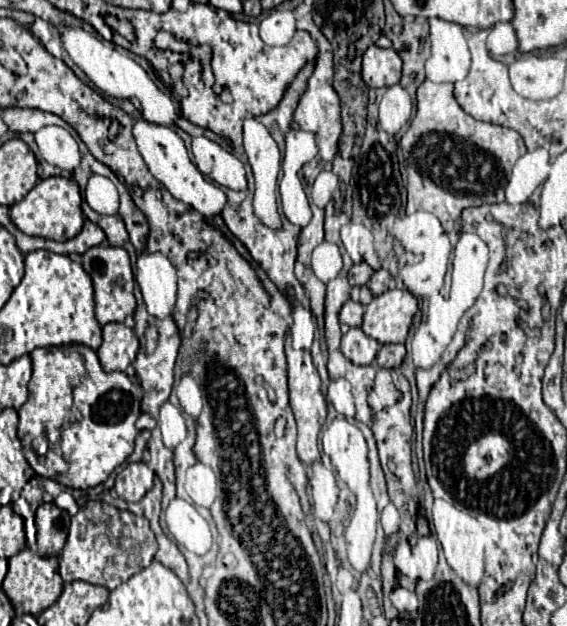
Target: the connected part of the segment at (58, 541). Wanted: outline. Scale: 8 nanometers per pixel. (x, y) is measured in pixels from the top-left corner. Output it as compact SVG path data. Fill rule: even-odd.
M44 502L36 510L36 530L38 530L38 554L58 556L64 548L68 536L70 514L60 510L52 502Z

